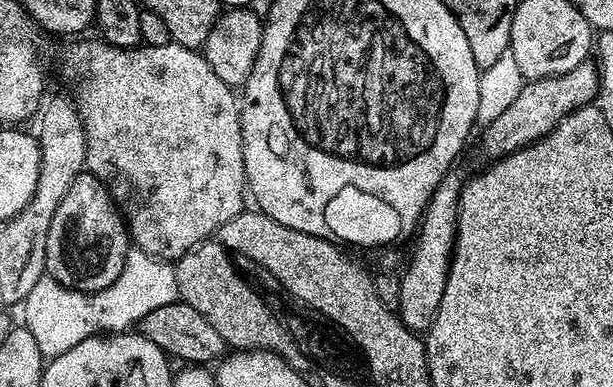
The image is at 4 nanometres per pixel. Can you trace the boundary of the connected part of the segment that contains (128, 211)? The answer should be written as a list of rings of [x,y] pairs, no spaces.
[[[79,38],[67,48],[67,53],[63,56],[63,72],[72,80],[75,86],[75,96],[73,95],[73,103],[75,109],[79,111],[79,117],[83,123],[85,130],[85,142],[87,143],[87,162],[85,165],[86,171],[90,172],[92,176],[97,177],[102,184],[107,187],[111,194],[111,199],[115,201],[116,208],[119,209],[134,247],[140,248],[145,254],[157,257],[158,260],[165,260],[168,262],[178,262],[182,256],[191,249],[196,248],[198,244],[202,244],[204,240],[212,239],[218,233],[221,226],[225,226],[225,222],[229,222],[229,218],[237,218],[237,214],[241,214],[245,210],[243,204],[243,196],[245,200],[245,193],[248,191],[247,175],[245,174],[245,166],[243,165],[243,135],[241,134],[241,122],[239,121],[239,110],[241,107],[240,101],[237,99],[236,93],[225,82],[221,82],[221,78],[217,78],[217,74],[213,74],[213,66],[209,66],[209,62],[203,57],[202,51],[194,48],[186,48],[177,43],[166,44],[165,46],[140,46],[137,48],[118,48],[112,44],[107,43],[102,38],[94,38],[95,40],[83,40],[87,38]]]

